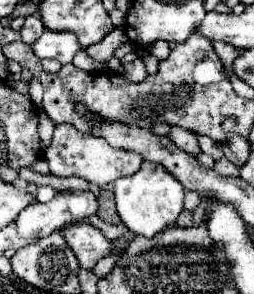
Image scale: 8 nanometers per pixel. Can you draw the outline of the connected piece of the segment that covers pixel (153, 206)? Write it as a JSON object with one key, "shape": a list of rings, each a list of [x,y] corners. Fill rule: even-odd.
{"shape":[[[144,162],[136,174],[132,174],[128,178],[120,178],[116,182],[114,194],[116,194],[118,214],[120,214],[122,222],[126,224],[126,228],[134,234],[152,238],[152,236],[160,234],[162,230],[166,230],[168,226],[176,224],[176,218],[182,212],[186,190],[180,184],[180,180],[176,180],[172,174],[168,174],[164,170],[164,166]]]}

